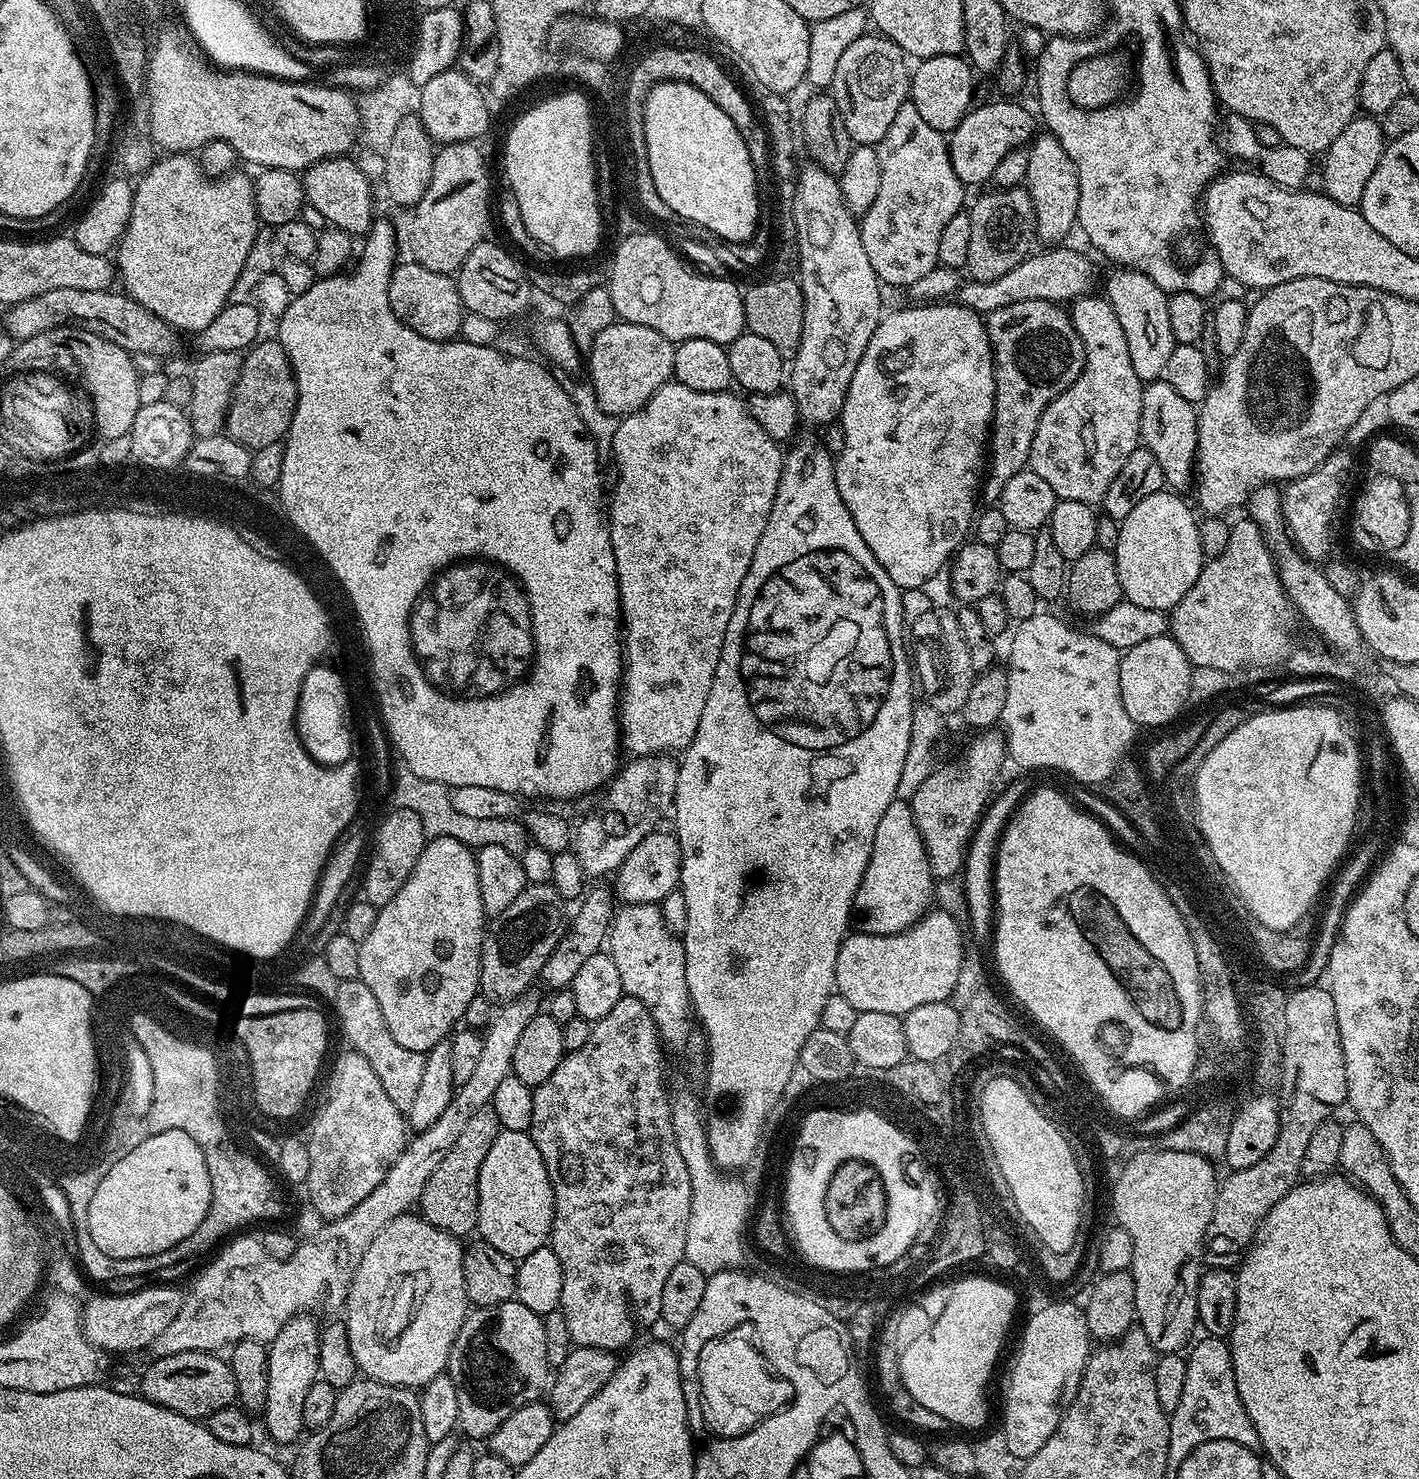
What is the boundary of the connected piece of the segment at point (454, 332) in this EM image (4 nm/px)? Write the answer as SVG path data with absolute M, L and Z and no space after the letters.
M415 262L397 263L388 279L388 297L394 314L410 330L431 340L454 340L460 335L460 323L466 309L460 302L456 281L449 273L426 270Z

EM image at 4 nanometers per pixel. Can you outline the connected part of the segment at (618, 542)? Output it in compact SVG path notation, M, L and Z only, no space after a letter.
M669 382L661 386L642 407L623 417L617 423L620 425L612 436L612 452L616 455L616 468L620 471L620 477L616 480L616 489L613 492L611 489L610 507L607 509L608 529L612 539L620 587L622 655L624 657L618 715L623 751L630 752L629 754L633 757L680 754L690 746L698 730L698 722L702 722L706 694L710 694L722 642L726 638L726 626L730 626L730 614L734 614L734 602L738 598L742 578L746 578L746 570L750 570L754 550L758 550L758 538L762 538L762 530L766 530L766 522L770 518L774 498L778 494L778 482L782 478L785 453L777 440L770 438L770 434L766 434L766 430L762 430L762 426L754 422L747 403L743 399L739 400L734 393L735 391L732 390L727 392L690 390L690 386Z

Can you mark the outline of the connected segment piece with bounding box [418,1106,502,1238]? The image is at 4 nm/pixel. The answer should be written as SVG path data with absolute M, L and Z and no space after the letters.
M490 1106L478 1110L471 1116L470 1123L463 1128L462 1134L454 1141L454 1146L450 1146L446 1158L442 1158L434 1174L430 1174L426 1190L422 1190L418 1212L426 1222L457 1238L464 1238L467 1232L476 1232L478 1174L482 1170L482 1162L486 1159L490 1146L494 1146L494 1138L498 1138L501 1130L498 1114L494 1114Z

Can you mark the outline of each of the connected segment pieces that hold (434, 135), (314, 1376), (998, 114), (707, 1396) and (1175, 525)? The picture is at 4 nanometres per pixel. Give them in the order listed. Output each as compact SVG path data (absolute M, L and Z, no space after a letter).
M449 70L434 74L434 78L421 84L420 88L421 104L418 115L431 140L440 146L479 141L479 136L487 130L490 121L481 85L475 84L464 72Z
M312 1314L295 1316L278 1330L278 1338L267 1345L268 1378L266 1406L262 1419L272 1439L288 1444L294 1441L305 1429L303 1412L304 1402L312 1385L318 1380L318 1342L321 1325Z
M1000 98L993 104L973 107L962 122L950 133L948 149L954 172L966 186L988 184L998 167L998 162L1006 158L1015 148L1025 147L1033 139L1032 116L1020 104L1011 104L1011 99Z
M733 1324L730 1330L718 1334L706 1334L696 1347L696 1412L704 1432L716 1438L733 1440L736 1436L759 1424L766 1416L781 1412L796 1399L796 1391L789 1380L777 1376L768 1367L763 1352L760 1351L756 1331L751 1324Z
M1172 490L1150 494L1150 498L1142 498L1142 502L1138 502L1138 506L1134 506L1134 510L1119 521L1120 533L1115 551L1118 582L1123 599L1134 602L1134 606L1146 606L1146 610L1167 613L1178 602L1182 602L1182 598L1186 598L1186 590L1198 582L1198 574L1205 566L1206 557L1200 541L1197 513L1192 513L1187 502L1180 496L1183 495Z

